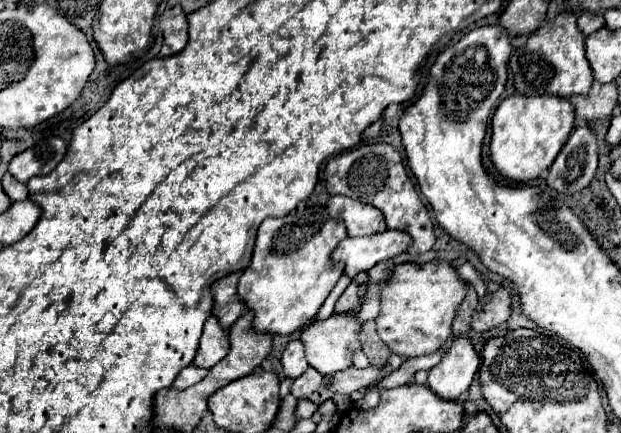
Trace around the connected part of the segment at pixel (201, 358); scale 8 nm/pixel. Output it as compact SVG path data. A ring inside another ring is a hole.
M211 315L205 321L203 335L201 335L193 365L203 367L203 369L211 369L215 363L219 363L229 353L229 339L227 337L229 337L229 333L225 329L221 329L217 319Z

